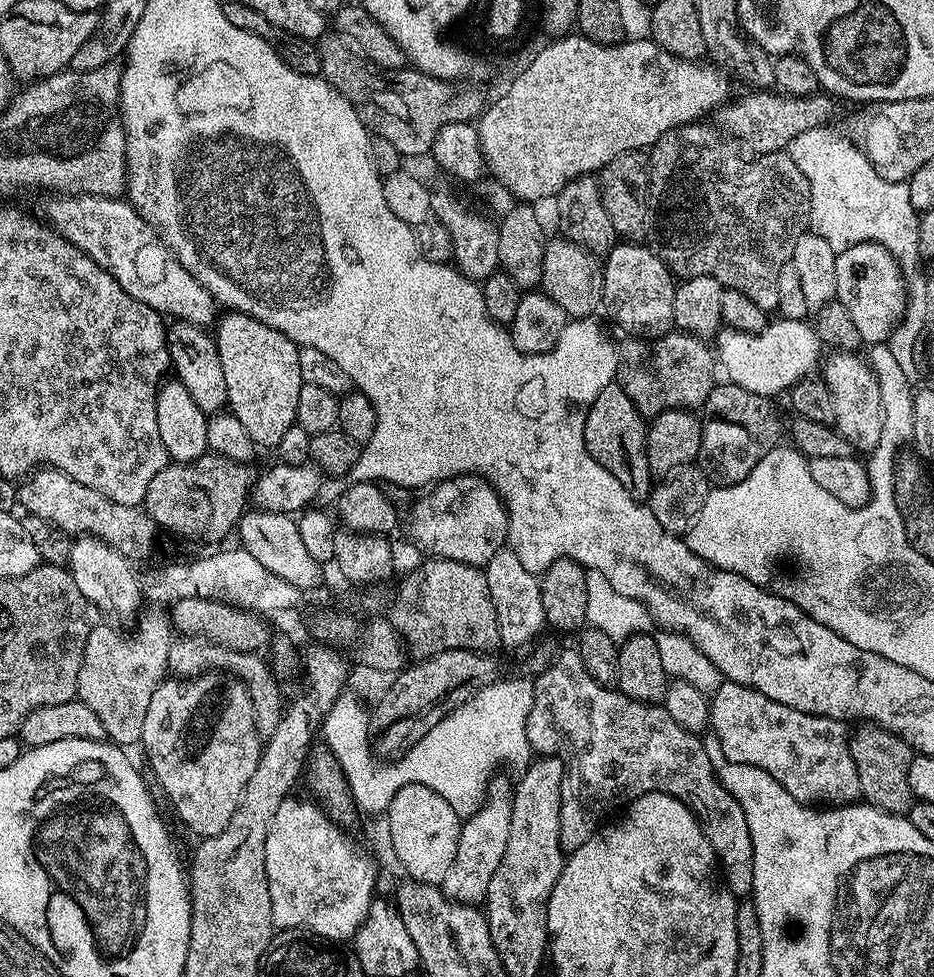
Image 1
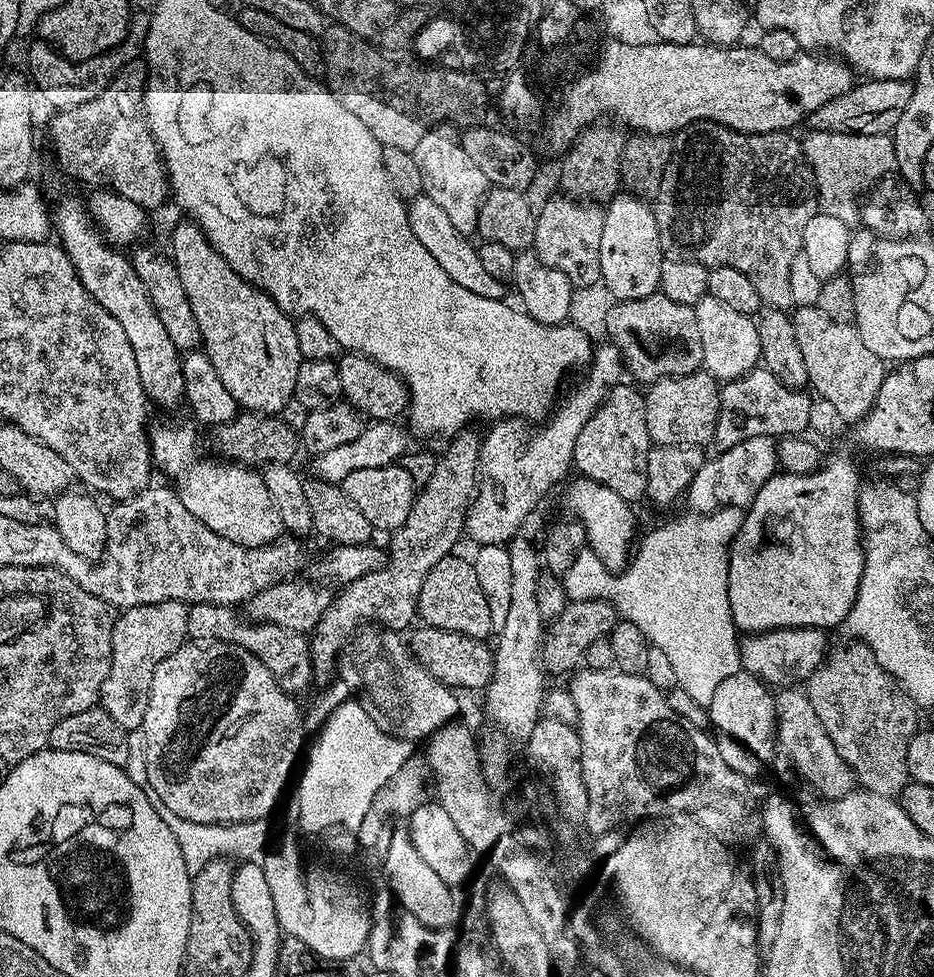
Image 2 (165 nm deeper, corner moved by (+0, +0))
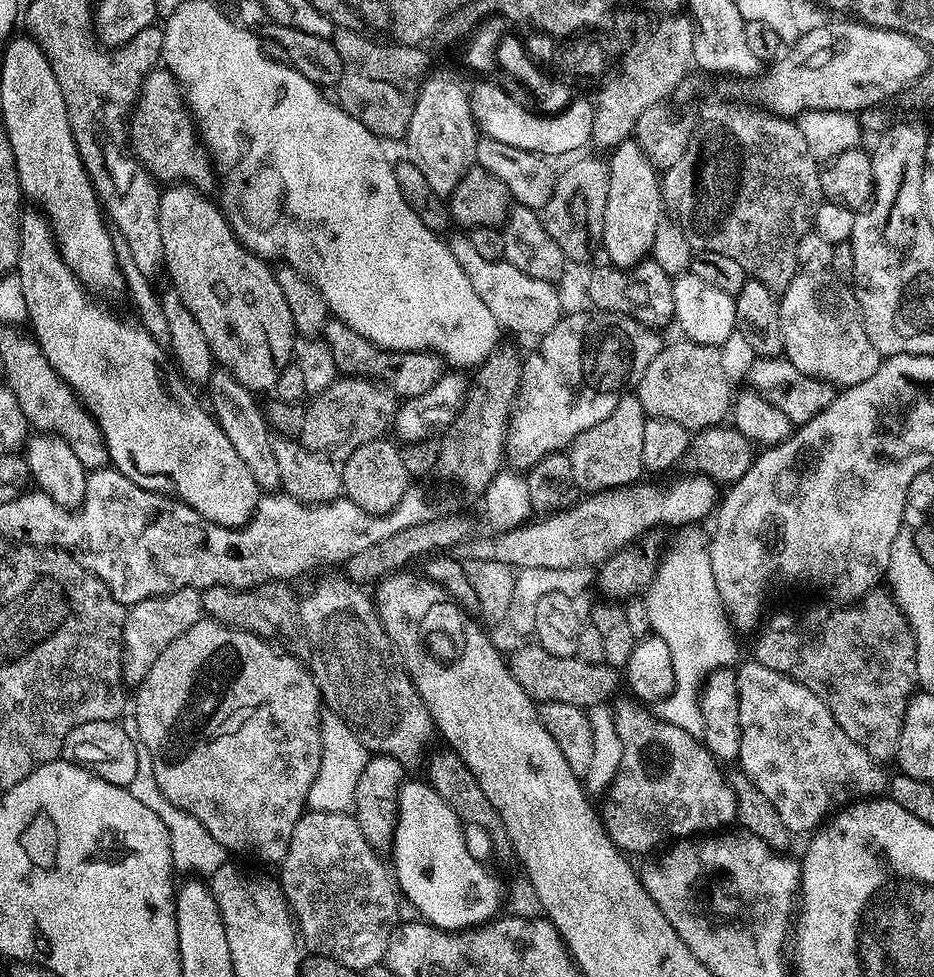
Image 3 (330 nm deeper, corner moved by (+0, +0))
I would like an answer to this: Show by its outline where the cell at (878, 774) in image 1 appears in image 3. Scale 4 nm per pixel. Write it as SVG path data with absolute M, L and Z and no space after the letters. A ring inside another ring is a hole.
M880 591L867 592L861 600L843 606L816 604L801 612L769 615L755 633L754 659L818 694L834 714L834 722L872 760L892 762L906 706L918 688L916 636L896 605L896 597L891 591Z

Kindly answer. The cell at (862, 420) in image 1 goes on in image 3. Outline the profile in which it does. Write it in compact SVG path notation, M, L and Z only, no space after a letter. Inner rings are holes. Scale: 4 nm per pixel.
M809 268L797 271L790 286L784 289L779 297L780 317L782 318L783 355L802 374L810 374L814 378L824 380L828 384L843 390L858 382L866 382L878 370L882 359L880 351L870 342L866 334L864 319L858 306L853 285L847 279L841 278L827 268Z

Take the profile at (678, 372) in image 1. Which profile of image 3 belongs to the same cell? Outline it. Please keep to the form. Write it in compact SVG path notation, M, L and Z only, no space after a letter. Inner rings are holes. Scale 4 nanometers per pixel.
M645 258L639 264L624 266L603 266L596 268L588 276L589 305L601 312L622 312L625 316L633 316L640 324L657 330L673 319L674 294L672 293L673 277L668 275L658 262Z

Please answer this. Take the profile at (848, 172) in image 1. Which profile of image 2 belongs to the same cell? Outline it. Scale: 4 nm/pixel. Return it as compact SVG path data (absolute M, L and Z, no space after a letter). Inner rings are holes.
M842 134L838 138L812 138L804 140L804 159L816 181L816 199L819 211L842 218L849 226L857 223L862 207L862 197L877 182L896 168L896 155L891 135Z

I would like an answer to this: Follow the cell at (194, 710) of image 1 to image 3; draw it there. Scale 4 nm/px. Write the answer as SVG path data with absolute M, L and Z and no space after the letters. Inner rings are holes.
M201 618L182 638L174 638L162 654L150 666L150 674L139 684L134 692L134 718L138 722L139 743L143 751L150 754L150 762L154 766L154 778L158 782L158 790L174 802L186 814L198 818L206 830L229 853L237 852L240 856L253 856L264 864L278 866L286 858L286 850L290 850L290 834L294 834L294 826L300 821L306 811L310 788L318 778L320 763L322 762L322 697L320 688L313 678L309 665L301 657L275 643L269 642L263 636L256 636L252 632L244 632L241 628L232 628L211 618Z

